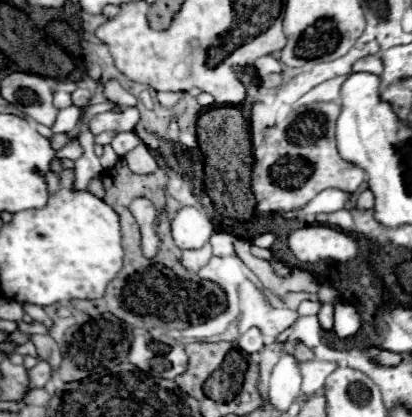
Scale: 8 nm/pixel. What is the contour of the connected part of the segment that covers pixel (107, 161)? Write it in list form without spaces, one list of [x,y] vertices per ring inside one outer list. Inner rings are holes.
[[[105,145],[103,147],[103,155],[101,155],[101,167],[103,169],[111,169],[117,163],[117,159],[119,159],[119,155],[113,151],[113,147]]]

